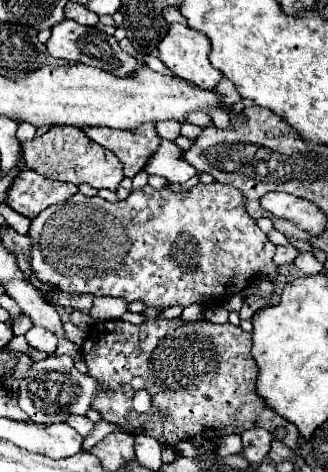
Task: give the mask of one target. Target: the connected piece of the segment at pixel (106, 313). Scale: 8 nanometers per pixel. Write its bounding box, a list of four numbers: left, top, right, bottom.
[91,298,129,320]

